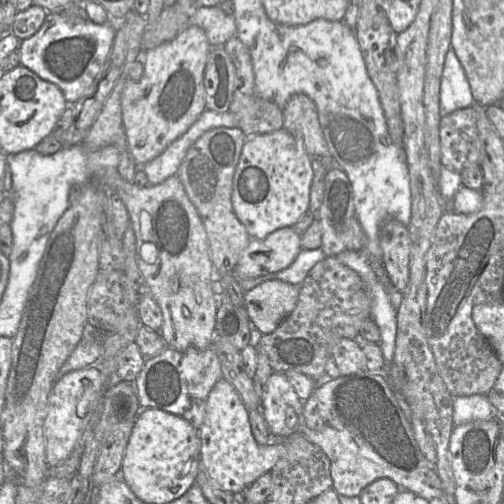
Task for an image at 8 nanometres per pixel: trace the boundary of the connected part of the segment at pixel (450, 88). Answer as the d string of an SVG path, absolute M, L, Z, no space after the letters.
M450 45L440 83L439 111L440 116L448 115L455 110L471 107L474 99L464 69Z

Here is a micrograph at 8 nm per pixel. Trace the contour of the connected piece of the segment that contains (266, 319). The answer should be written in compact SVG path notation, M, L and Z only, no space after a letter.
M278 279L261 283L244 295L244 306L262 335L274 332L296 308L300 286Z

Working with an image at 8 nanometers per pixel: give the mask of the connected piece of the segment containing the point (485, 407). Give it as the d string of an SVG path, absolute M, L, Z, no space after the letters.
M485 394L453 397L455 426L477 420L495 420L494 410Z

